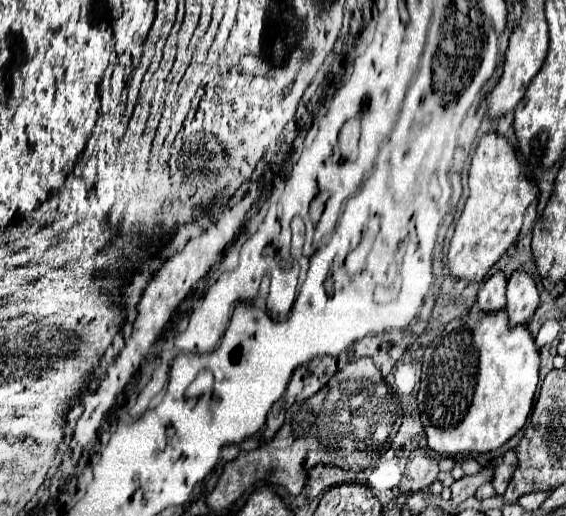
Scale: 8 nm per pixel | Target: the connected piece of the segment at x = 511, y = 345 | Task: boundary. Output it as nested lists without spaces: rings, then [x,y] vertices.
[[[504,309],[496,313],[470,311],[468,315],[450,321],[442,335],[436,337],[424,353],[418,411],[426,429],[428,447],[444,455],[488,453],[502,447],[524,427],[528,413],[532,411],[534,393],[540,381],[538,371],[540,353],[532,333],[526,325],[508,327],[508,315]]]

